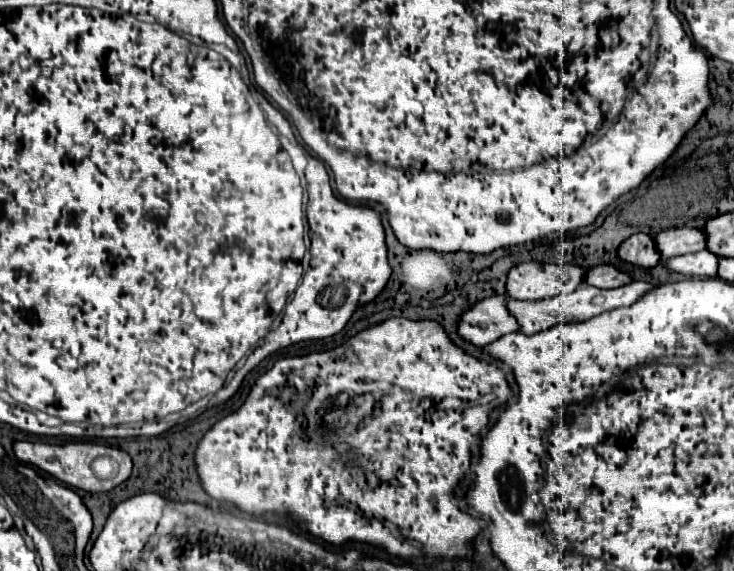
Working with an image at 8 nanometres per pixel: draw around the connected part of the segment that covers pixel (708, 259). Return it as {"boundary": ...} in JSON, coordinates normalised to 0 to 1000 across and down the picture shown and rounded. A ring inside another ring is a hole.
{"boundary":[[[965,438],[935,445],[935,448],[918,448],[910,452],[907,469],[932,483],[956,483],[956,487],[973,487],[978,473],[978,448],[967,445]]]}

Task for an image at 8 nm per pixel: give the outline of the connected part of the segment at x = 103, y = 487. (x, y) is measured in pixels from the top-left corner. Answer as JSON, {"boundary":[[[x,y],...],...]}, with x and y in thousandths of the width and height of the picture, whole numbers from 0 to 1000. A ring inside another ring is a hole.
{"boundary":[[[22,774],[19,778],[19,792],[22,792],[22,802],[35,809],[35,813],[44,813],[60,827],[65,827],[68,834],[74,834],[76,841],[93,848],[93,851],[101,851],[101,855],[109,855],[109,858],[117,858],[117,862],[144,862],[144,858],[153,858],[155,851],[166,848],[169,841],[174,841],[177,827],[180,827],[180,809],[177,809],[177,799],[169,792],[169,788],[158,788],[158,785],[147,785],[147,781],[134,781],[134,778],[125,778],[125,774],[93,774],[93,778],[63,778],[63,774]],[[134,799],[150,799],[161,809],[163,823],[155,837],[150,841],[136,841],[125,830],[123,823],[123,809]]]}

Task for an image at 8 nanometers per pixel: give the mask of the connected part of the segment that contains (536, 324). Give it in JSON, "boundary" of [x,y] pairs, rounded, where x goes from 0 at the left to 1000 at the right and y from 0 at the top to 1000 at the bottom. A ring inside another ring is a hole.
{"boundary":[[[858,494],[858,497],[853,497],[847,504],[837,504],[837,508],[817,508],[817,504],[793,497],[777,515],[757,515],[752,522],[728,525],[728,529],[717,529],[717,525],[711,529],[711,525],[692,522],[689,539],[703,557],[711,585],[730,585],[730,581],[744,578],[749,571],[757,571],[763,564],[793,564],[793,560],[801,560],[807,553],[815,553],[817,546],[834,543],[834,539],[842,539],[842,536],[861,536],[886,504],[888,504],[888,497],[883,497],[883,494]]]}

